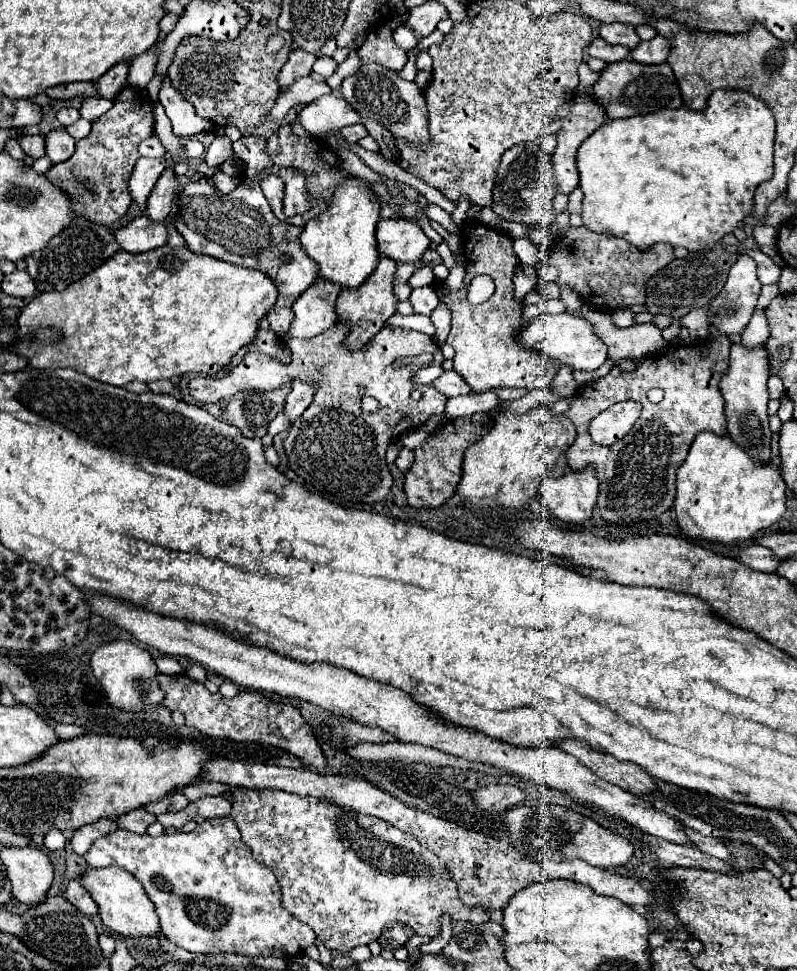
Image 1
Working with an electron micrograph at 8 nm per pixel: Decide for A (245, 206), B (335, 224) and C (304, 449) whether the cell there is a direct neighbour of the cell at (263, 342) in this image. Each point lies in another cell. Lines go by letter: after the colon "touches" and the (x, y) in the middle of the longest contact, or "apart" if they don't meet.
A: touches (276, 334)
B: apart
C: touches (276, 359)

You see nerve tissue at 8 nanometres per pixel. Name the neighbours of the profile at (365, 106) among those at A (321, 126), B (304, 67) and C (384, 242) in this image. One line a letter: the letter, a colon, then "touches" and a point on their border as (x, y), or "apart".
A: touches (350, 104)
B: apart
C: apart

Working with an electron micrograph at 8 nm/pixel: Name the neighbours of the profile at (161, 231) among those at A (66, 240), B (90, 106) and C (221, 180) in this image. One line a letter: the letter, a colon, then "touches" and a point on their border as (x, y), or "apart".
A: touches (117, 239)
B: apart
C: apart

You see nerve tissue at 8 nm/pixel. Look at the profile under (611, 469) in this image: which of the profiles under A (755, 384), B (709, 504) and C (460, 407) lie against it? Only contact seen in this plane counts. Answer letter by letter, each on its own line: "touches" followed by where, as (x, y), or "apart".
A: touches (721, 393)
B: touches (686, 457)
C: apart

